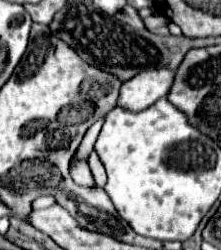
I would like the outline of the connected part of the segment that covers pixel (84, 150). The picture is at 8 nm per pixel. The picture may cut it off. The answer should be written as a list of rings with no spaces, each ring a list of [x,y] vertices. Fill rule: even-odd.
[[[101,118],[89,128],[86,132],[76,154],[75,158],[79,160],[87,160],[90,153],[93,151],[94,143],[98,137],[99,131],[104,123],[105,118]]]

